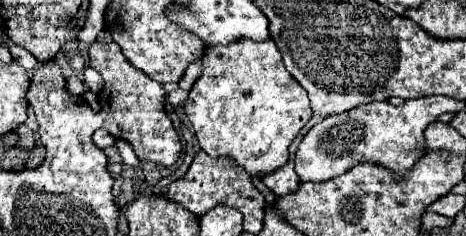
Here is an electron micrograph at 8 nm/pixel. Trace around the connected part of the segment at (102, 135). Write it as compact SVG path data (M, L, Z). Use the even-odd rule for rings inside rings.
M96 130L94 134L92 134L92 140L94 140L94 144L98 146L98 148L108 148L108 144L114 144L116 142L116 138L114 136L110 136L106 130Z

